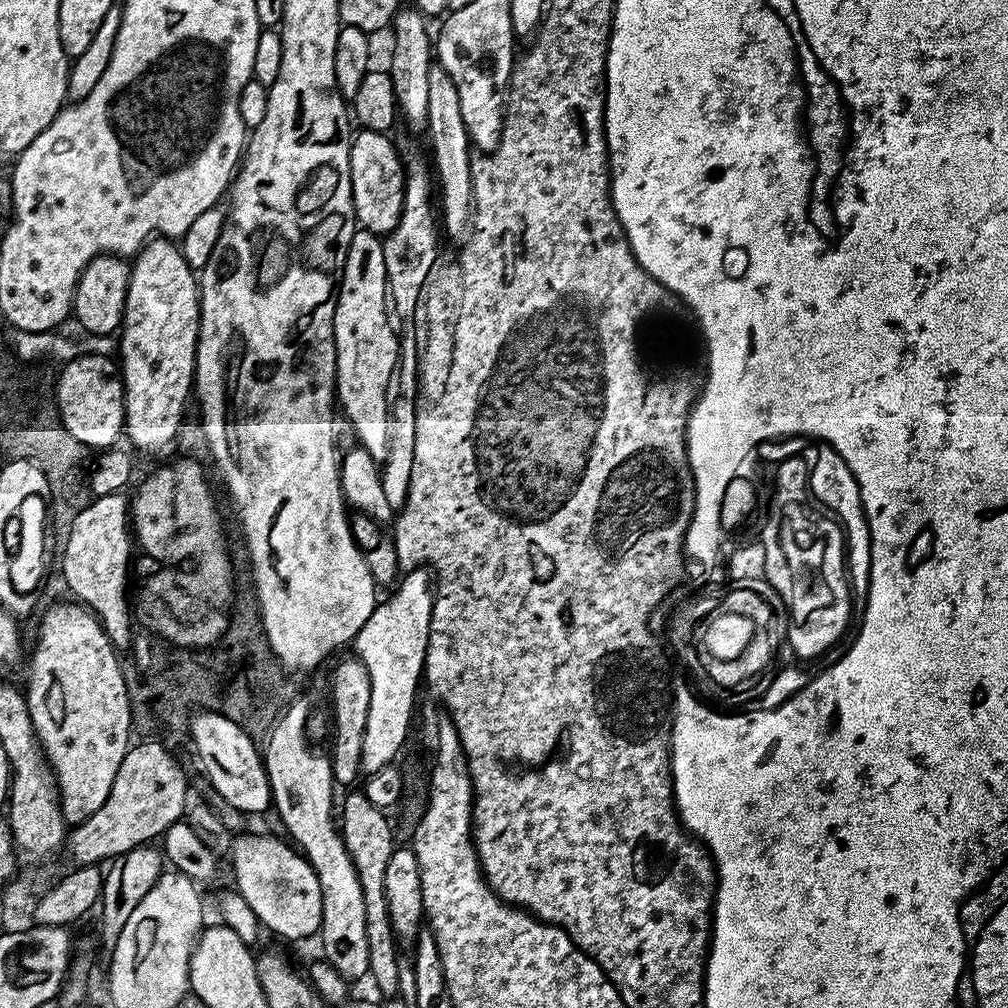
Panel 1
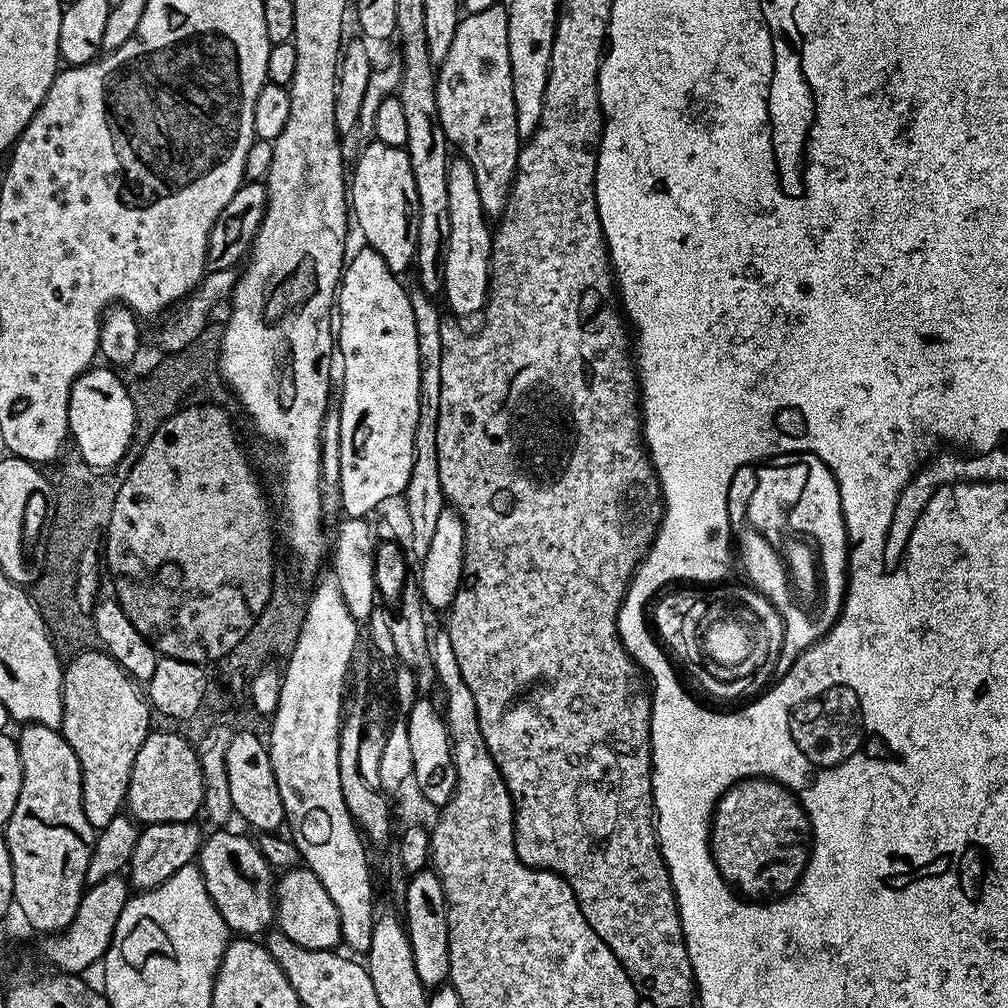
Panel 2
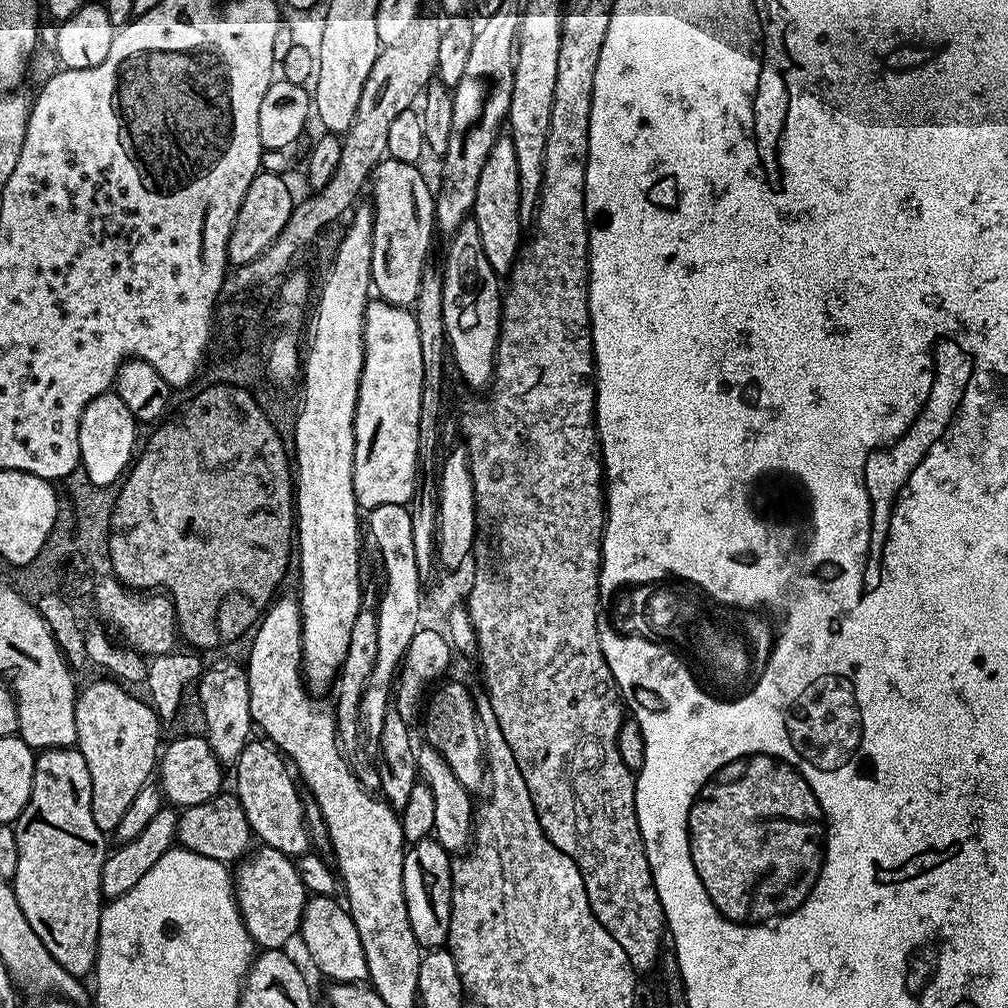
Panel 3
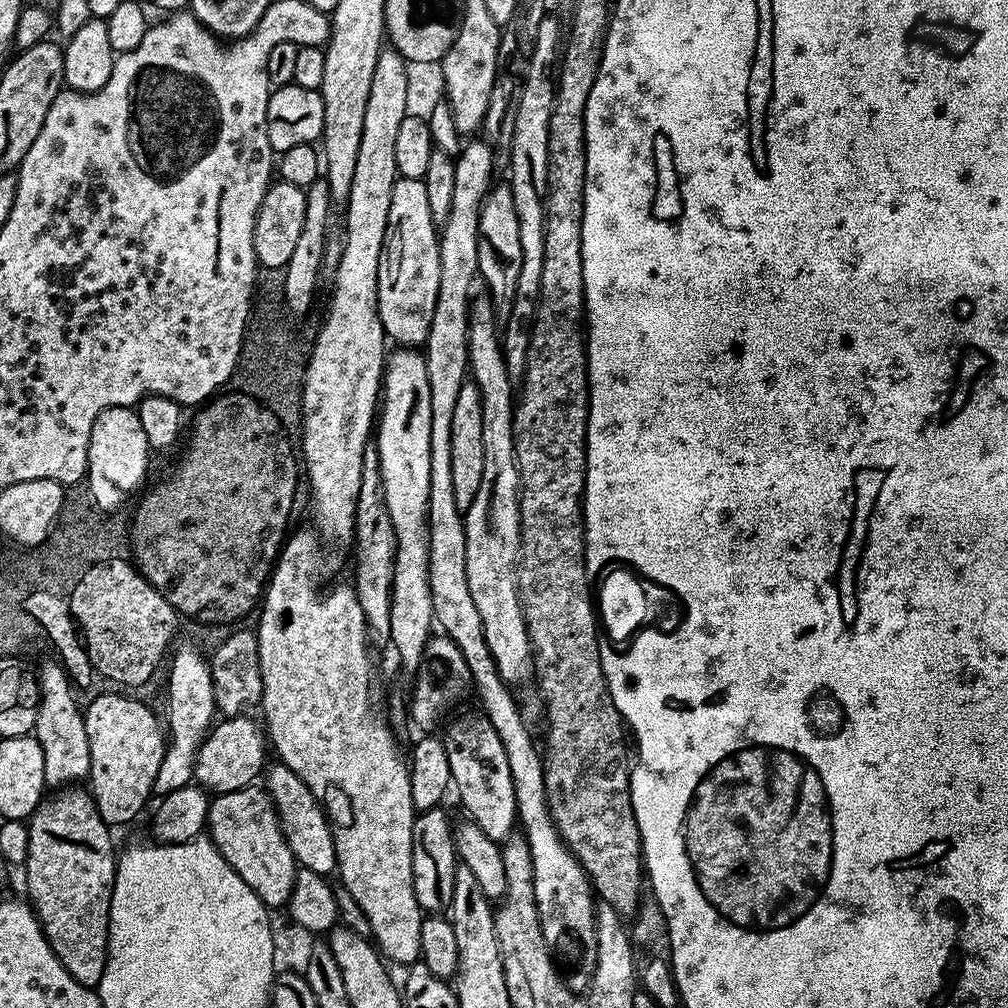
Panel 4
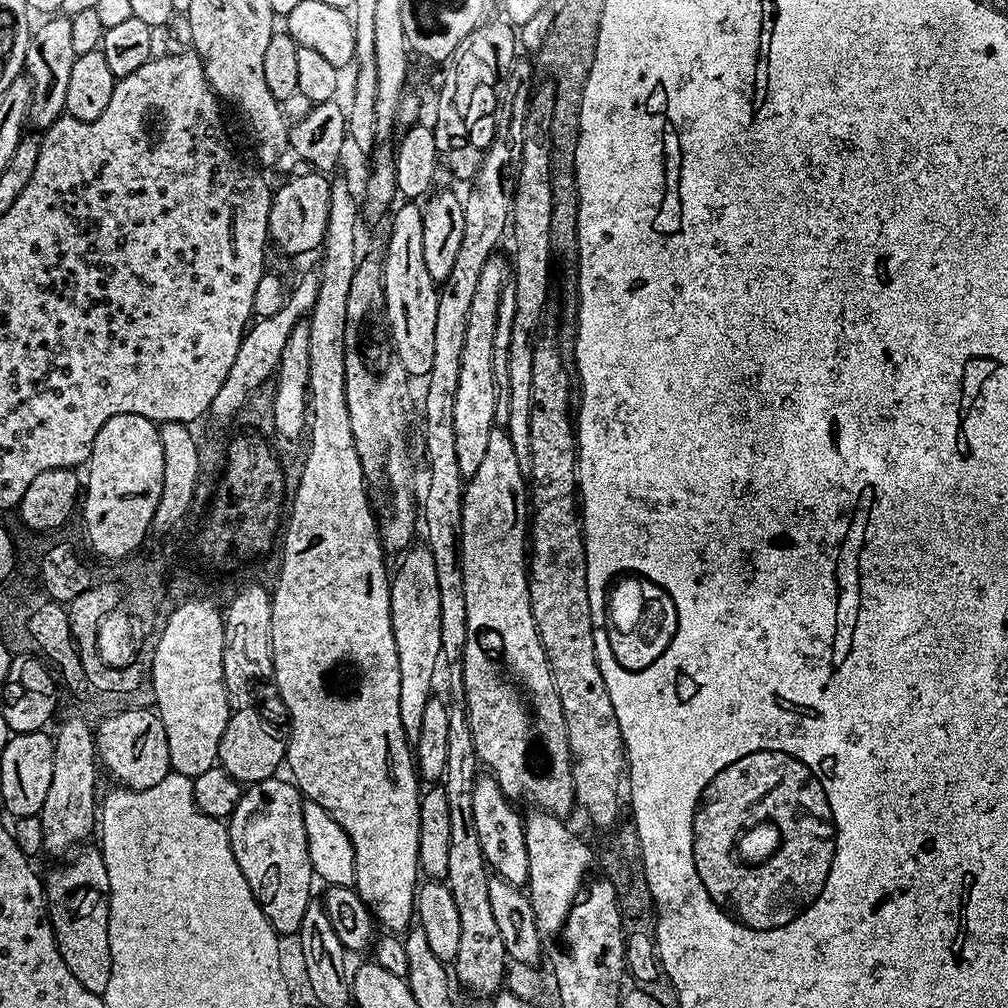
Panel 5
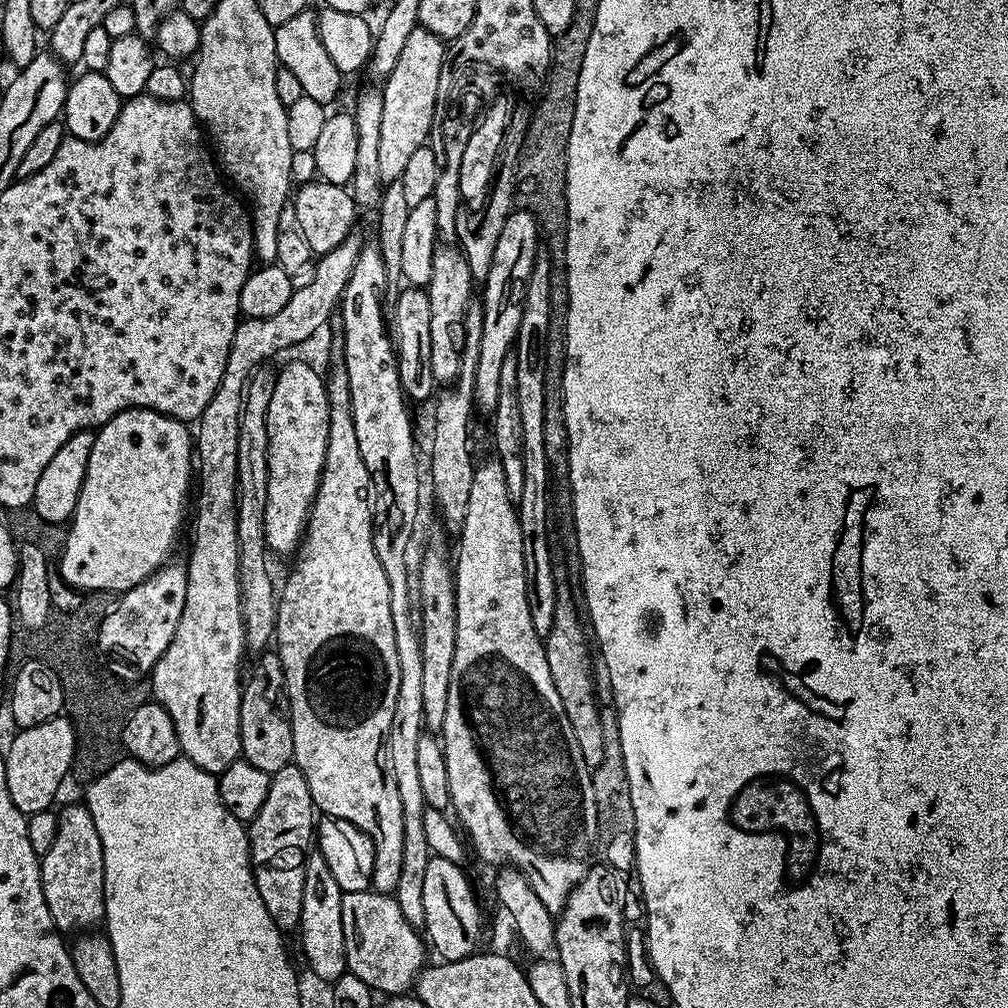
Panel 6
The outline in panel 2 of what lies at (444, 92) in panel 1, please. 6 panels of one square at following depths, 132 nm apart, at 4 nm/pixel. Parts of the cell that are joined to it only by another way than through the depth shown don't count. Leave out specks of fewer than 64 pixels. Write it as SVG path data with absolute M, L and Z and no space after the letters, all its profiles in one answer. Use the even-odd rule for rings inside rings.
M463 158L449 159L448 169L446 170L447 183L447 205L450 208L450 242L447 247L446 262L445 262L445 282L442 291L443 298L448 299L448 304L460 316L472 316L483 313L484 305L488 303L488 280L492 277L492 237L494 235L493 229L490 227L489 217L485 216L482 210L482 198L478 198L478 182L474 182L474 170L470 166L470 162Z

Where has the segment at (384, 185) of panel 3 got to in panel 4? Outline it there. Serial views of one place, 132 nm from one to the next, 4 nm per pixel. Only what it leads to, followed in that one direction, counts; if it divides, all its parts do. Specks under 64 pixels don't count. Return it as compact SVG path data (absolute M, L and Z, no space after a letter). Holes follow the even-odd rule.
M400 176L394 182L394 190L390 194L390 214L388 215L388 225L384 235L384 245L380 255L380 265L378 266L378 294L376 295L376 309L380 315L380 321L384 327L385 337L389 341L397 340L400 346L423 346L426 338L430 334L430 318L434 318L434 302L438 302L438 274L440 273L440 237L438 226L430 218L430 201L426 198L426 186L423 180L406 178Z

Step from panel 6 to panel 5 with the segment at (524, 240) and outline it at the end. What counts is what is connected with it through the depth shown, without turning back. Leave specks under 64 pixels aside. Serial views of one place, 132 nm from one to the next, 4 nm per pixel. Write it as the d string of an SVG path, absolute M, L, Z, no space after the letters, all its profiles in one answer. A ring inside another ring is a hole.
M493 254L482 266L482 275L474 289L474 299L470 302L470 314L466 320L466 342L462 344L462 362L458 368L458 394L454 394L454 447L458 453L458 470L467 478L472 476L486 455L486 445L490 430L497 427L496 403L494 402L494 330L498 327L498 302L502 290L510 284L510 264Z

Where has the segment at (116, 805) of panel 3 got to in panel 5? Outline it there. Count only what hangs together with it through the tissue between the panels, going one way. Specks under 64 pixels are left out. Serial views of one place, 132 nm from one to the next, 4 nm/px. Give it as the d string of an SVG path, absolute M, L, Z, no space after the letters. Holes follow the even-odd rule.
M125 707L124 712L108 716L95 729L96 755L99 763L116 779L117 785L133 792L158 786L170 771L166 730L152 708Z

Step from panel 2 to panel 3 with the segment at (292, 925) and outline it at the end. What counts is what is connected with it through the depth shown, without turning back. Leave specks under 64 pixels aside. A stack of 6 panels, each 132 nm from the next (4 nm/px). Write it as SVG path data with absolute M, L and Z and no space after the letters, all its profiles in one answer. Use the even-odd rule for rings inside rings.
M309 895L298 936L304 939L303 951L312 955L317 973L329 976L329 981L338 984L358 984L368 980L362 938L358 938L358 926L354 926L354 918L347 907L336 899L335 895Z

